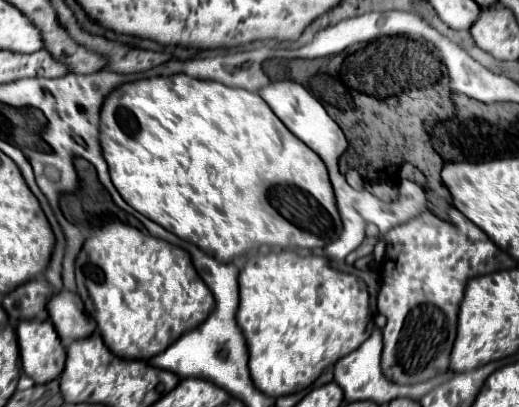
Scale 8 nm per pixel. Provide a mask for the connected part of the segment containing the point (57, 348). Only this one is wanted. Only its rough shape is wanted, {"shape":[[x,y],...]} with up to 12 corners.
{"shape":[[19,321],[21,367],[35,383],[61,375],[51,321]]}

